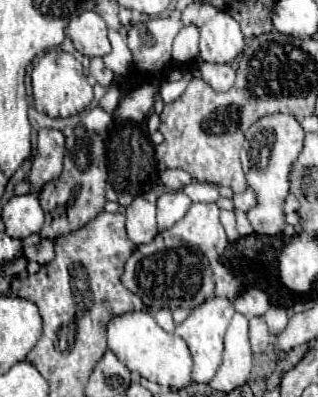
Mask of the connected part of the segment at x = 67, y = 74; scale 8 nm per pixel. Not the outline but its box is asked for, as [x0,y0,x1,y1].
[31,50,107,118]

